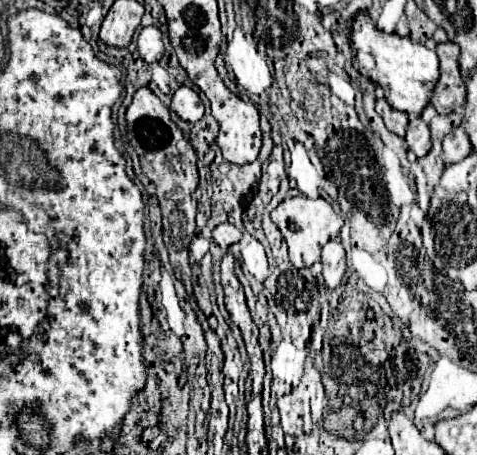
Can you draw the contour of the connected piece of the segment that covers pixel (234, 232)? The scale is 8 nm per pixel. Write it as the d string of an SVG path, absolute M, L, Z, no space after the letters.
M221 223L221 225L217 225L217 227L213 229L213 241L215 241L219 247L223 247L223 249L231 247L231 245L237 243L239 239L241 239L241 231L239 231L235 225L231 225L231 223Z

